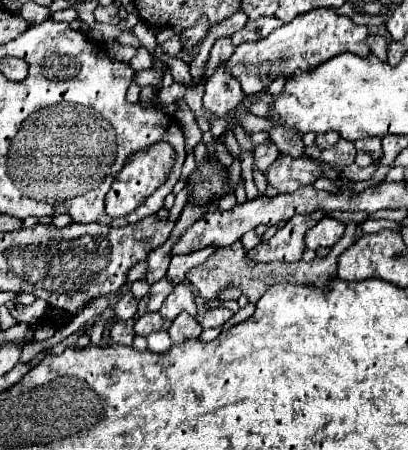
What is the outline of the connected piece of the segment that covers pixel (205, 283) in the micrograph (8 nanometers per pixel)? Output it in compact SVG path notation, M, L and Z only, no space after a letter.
M346 225L344 237L330 249L328 257L324 259L314 259L310 263L306 261L298 261L298 263L256 263L246 257L246 251L242 249L242 243L236 241L230 247L220 247L206 263L190 269L188 281L200 291L202 299L212 299L222 287L230 287L230 285L240 285L244 295L250 299L250 303L256 303L272 285L276 283L292 283L292 285L312 285L312 287L326 287L330 283L330 279L336 279L336 259L338 255L348 249L356 239L356 229L354 225Z

